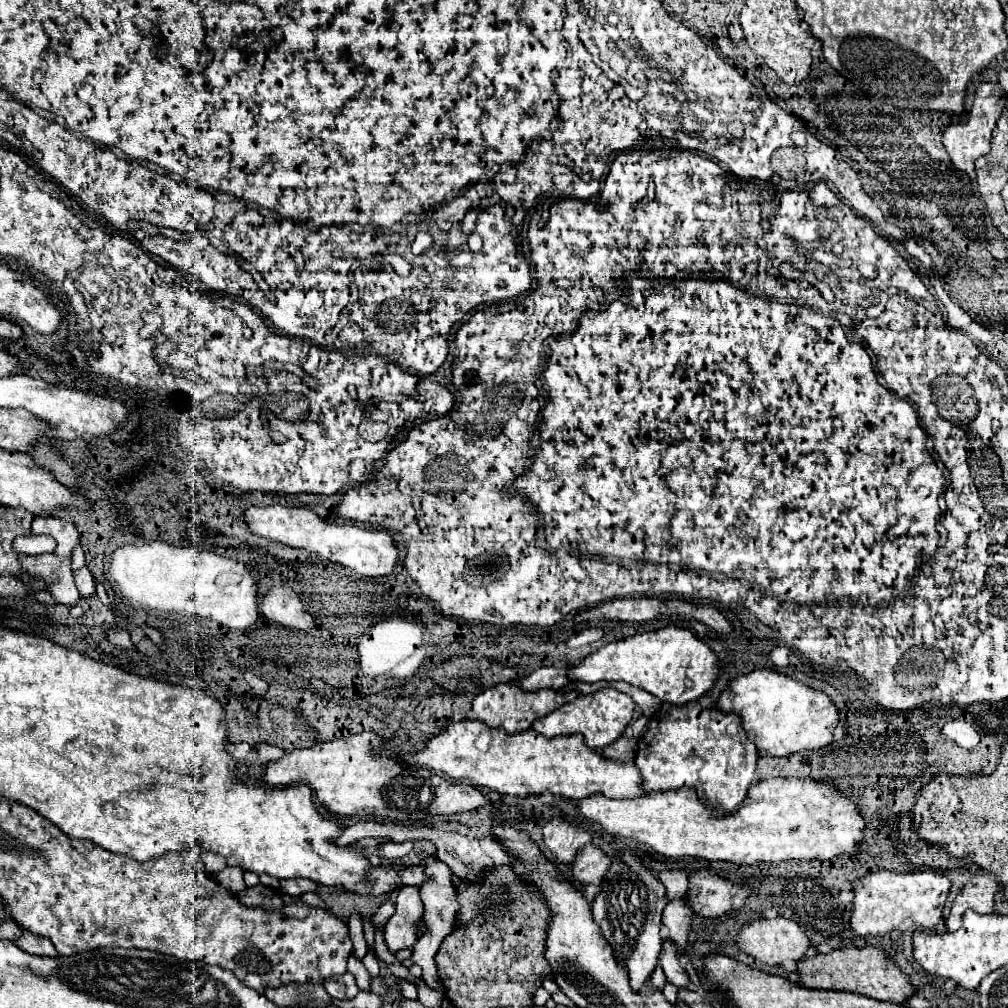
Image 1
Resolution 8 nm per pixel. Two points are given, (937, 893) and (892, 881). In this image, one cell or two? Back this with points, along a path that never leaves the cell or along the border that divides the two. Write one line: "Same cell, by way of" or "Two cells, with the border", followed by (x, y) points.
Same cell, by way of (923, 898), (911, 887)

